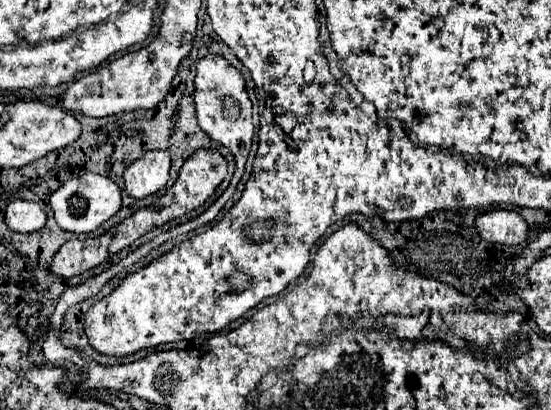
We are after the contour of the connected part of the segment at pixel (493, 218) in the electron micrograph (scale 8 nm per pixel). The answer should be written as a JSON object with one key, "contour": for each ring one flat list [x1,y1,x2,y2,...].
{"contour":[[489,210,477,216,475,228,481,238,495,244,521,244,527,240,527,222,513,210]]}

